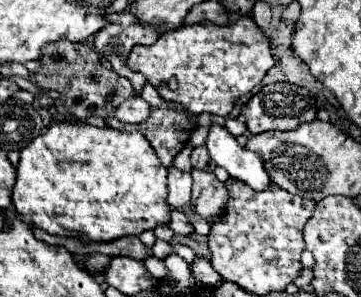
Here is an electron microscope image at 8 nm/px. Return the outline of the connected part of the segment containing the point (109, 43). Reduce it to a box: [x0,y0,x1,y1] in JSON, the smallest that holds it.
[93,24,159,94]

